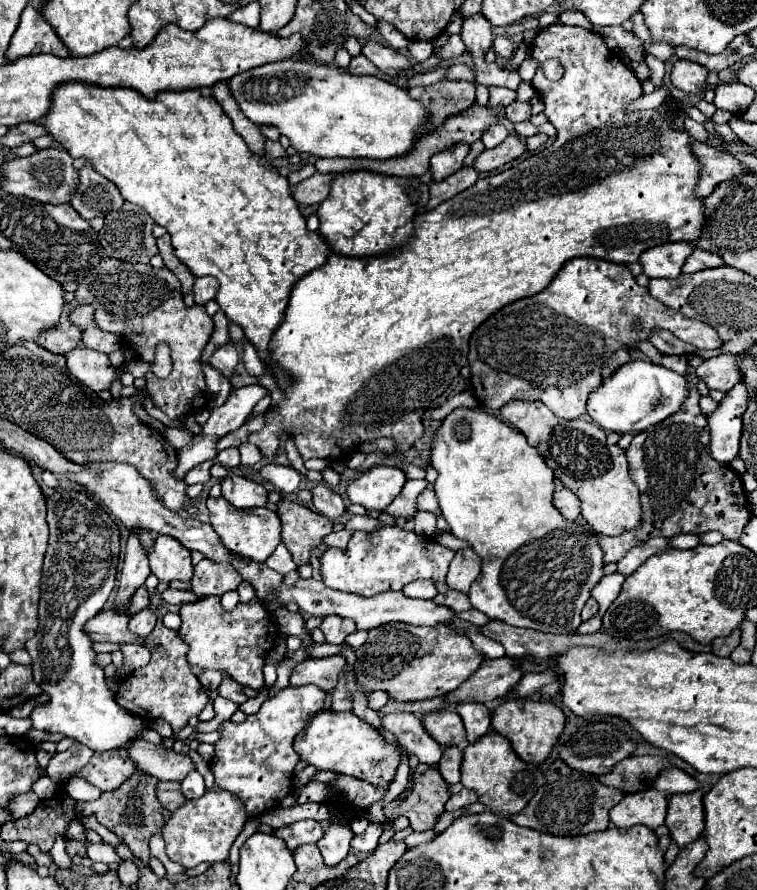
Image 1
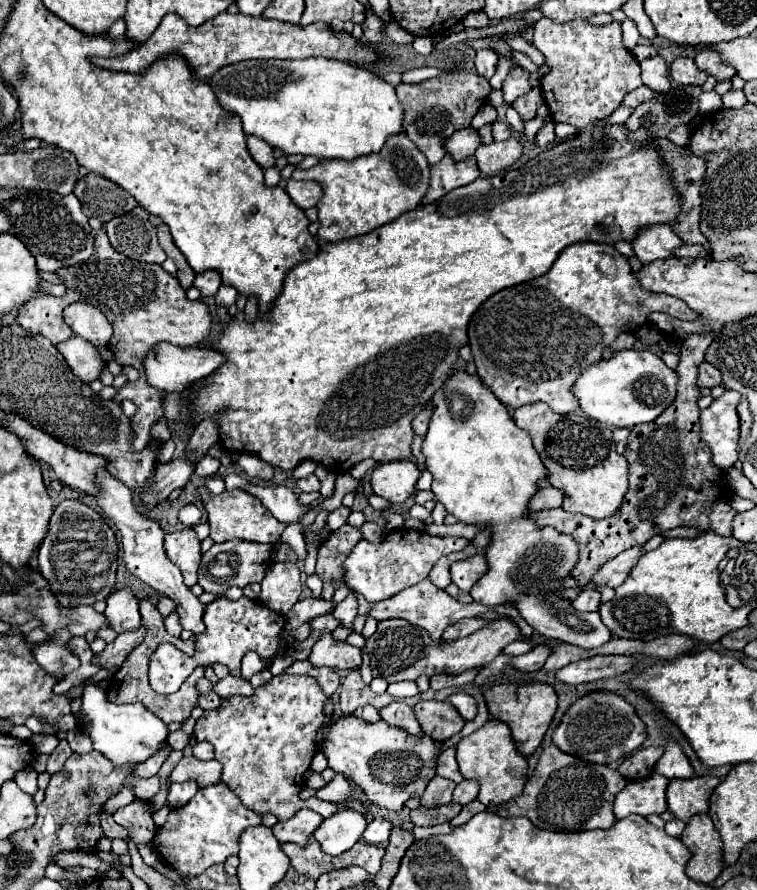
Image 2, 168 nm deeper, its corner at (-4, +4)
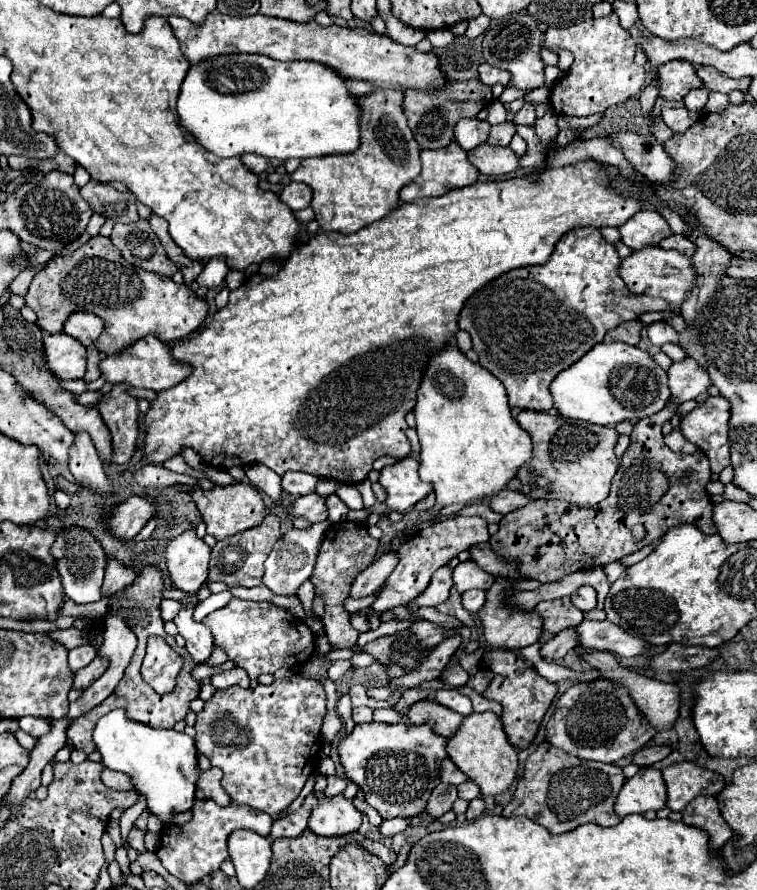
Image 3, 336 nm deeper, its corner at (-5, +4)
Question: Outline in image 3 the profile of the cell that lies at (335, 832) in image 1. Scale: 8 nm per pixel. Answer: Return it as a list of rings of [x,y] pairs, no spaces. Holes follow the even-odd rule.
[[[343,794],[319,796],[319,804],[311,810],[309,830],[319,836],[343,836],[359,830],[361,812],[355,808],[353,800]]]

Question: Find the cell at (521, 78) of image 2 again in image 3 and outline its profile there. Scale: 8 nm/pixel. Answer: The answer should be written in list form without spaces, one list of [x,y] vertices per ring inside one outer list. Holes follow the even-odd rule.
[[[527,12],[509,14],[507,18],[493,20],[489,30],[483,36],[485,62],[491,66],[509,70],[513,74],[511,84],[517,88],[525,88],[525,90],[533,90],[533,88],[537,88],[537,84],[543,84],[545,64],[539,54],[541,48],[543,48],[543,34],[541,34],[537,22],[533,20],[533,16],[529,16]]]

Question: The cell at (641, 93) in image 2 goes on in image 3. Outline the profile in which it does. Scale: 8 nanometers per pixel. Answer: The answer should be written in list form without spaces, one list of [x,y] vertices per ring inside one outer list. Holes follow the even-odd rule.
[[[603,113],[594,114],[589,117],[576,117],[576,116],[565,116],[560,115],[557,119],[557,124],[560,130],[565,130],[569,128],[589,128],[595,124],[597,124],[601,118],[603,117]]]

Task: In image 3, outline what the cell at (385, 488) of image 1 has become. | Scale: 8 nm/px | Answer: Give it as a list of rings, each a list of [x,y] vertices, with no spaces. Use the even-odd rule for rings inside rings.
[[[403,458],[393,466],[385,466],[379,484],[387,490],[387,506],[397,512],[407,512],[433,490],[433,484],[419,478],[417,460],[413,458]]]

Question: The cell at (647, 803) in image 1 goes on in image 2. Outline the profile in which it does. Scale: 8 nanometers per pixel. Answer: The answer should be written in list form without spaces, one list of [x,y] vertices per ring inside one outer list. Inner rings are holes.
[[[656,772],[646,780],[628,782],[614,800],[614,816],[622,820],[630,814],[640,814],[644,818],[650,814],[662,814],[666,810],[666,786],[668,778]]]

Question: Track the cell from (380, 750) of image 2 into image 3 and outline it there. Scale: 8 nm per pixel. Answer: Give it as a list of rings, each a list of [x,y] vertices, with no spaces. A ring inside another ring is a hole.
[[[359,724],[341,740],[339,756],[345,776],[353,780],[363,792],[369,806],[373,806],[385,820],[419,816],[433,788],[439,784],[439,766],[447,758],[447,740],[437,736],[429,724]]]

